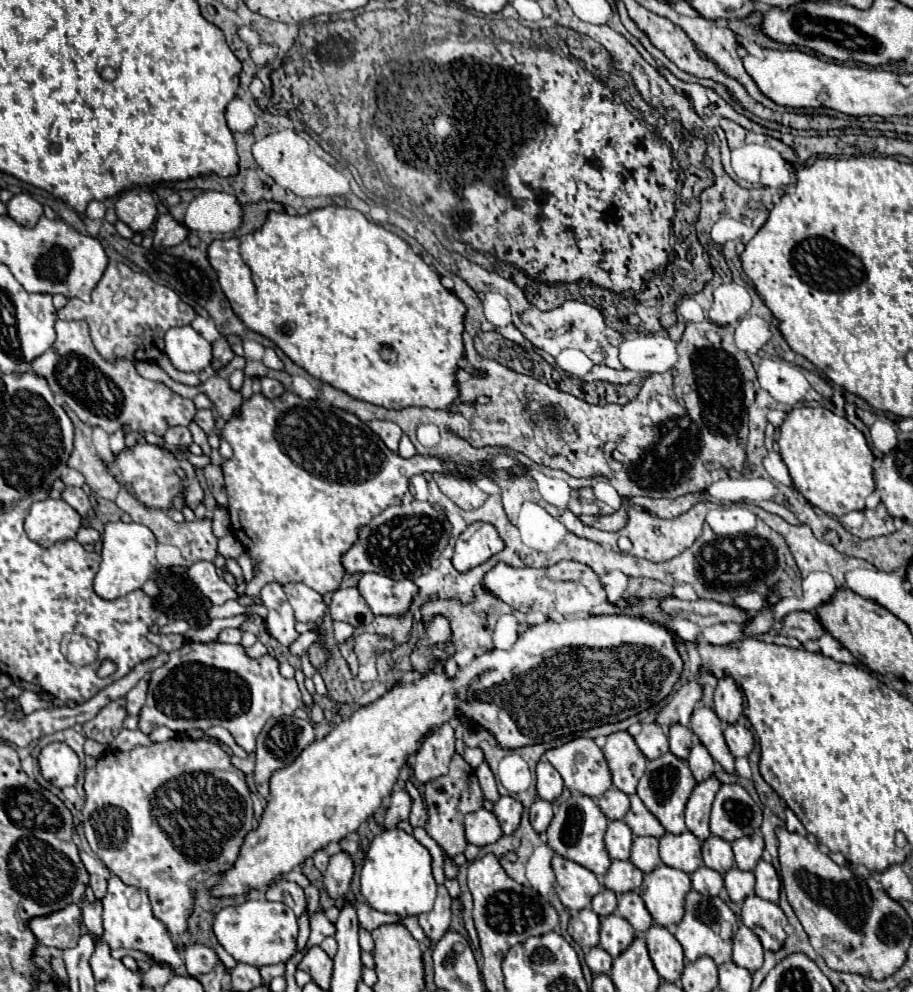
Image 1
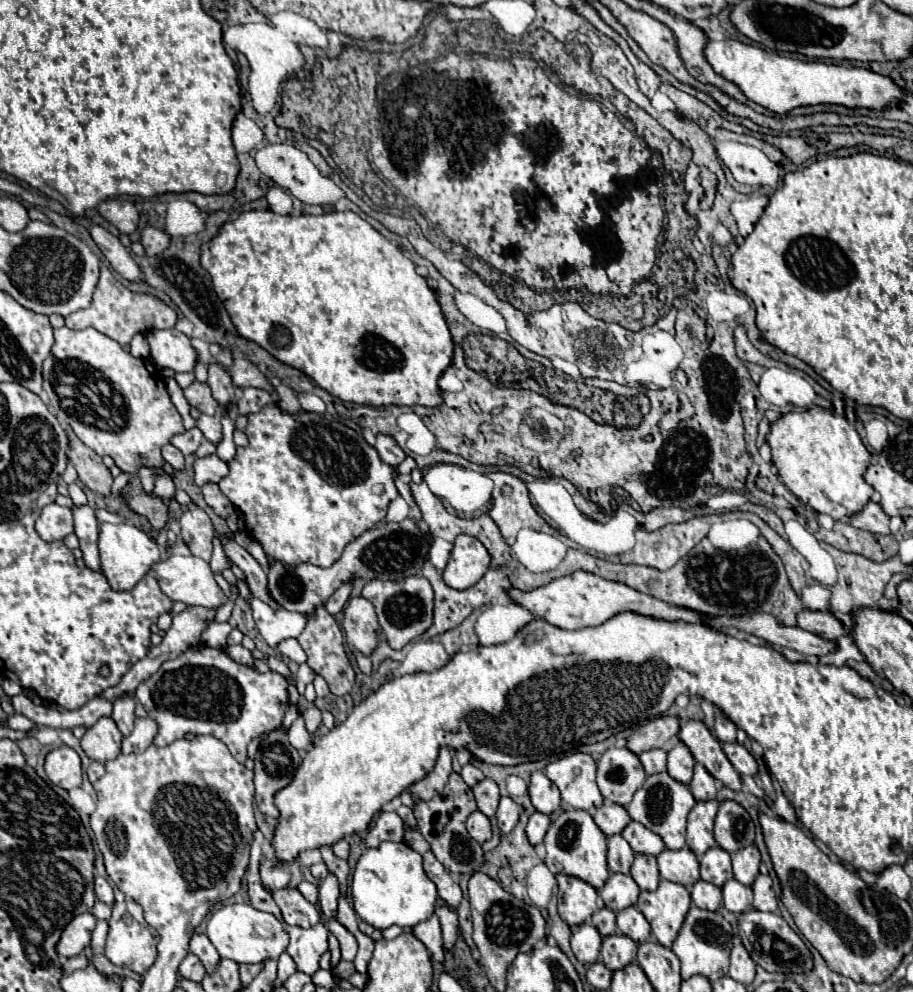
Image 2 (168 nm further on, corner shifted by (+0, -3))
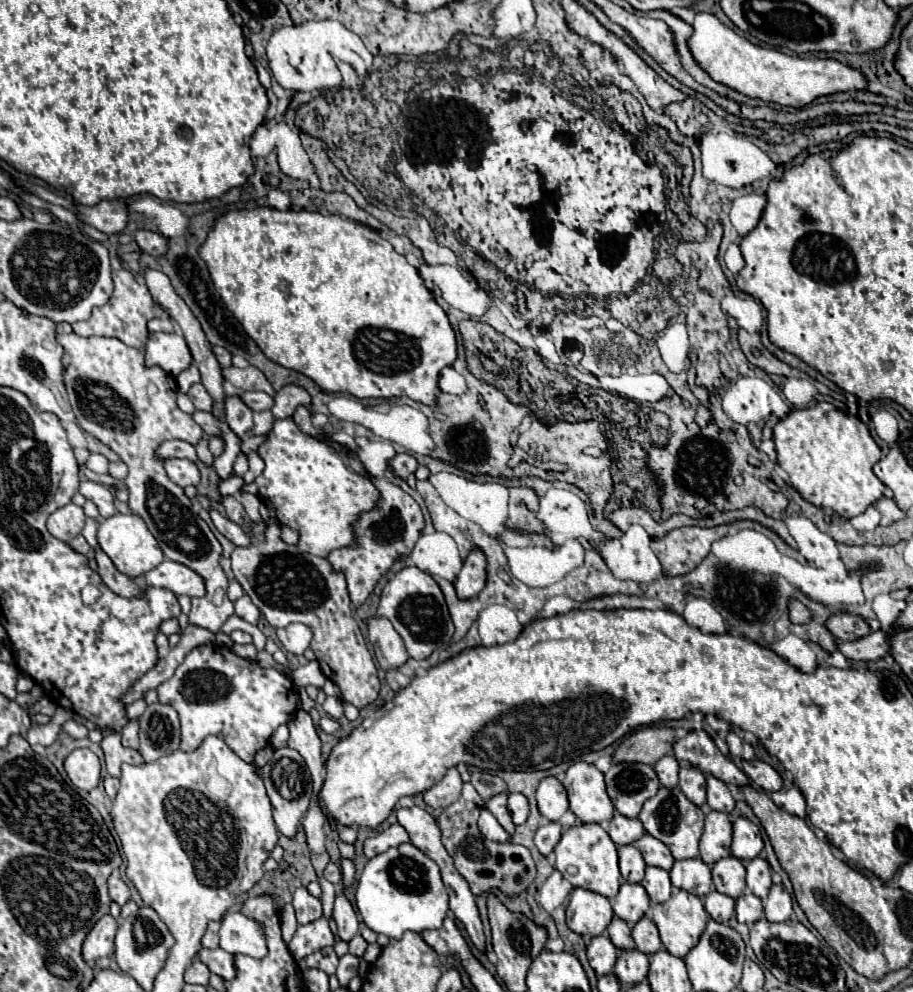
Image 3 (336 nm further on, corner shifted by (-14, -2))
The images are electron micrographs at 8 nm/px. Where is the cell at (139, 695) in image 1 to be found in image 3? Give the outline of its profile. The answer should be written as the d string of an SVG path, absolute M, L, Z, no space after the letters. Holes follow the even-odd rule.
M130 720L122 730L122 744L126 748L138 748L138 722Z

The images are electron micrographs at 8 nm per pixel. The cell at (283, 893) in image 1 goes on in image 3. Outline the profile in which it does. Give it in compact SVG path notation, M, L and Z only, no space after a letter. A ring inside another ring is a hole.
M304 886L294 892L292 906L296 910L298 924L308 924L308 922L314 922L314 920L318 920L322 916L322 904L320 904L320 900L314 898Z

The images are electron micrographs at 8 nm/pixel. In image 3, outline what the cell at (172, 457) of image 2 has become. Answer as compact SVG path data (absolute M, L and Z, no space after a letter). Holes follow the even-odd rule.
M178 458L166 460L164 470L170 476L170 480L174 480L174 484L178 484L180 488L186 488L190 484L198 486L198 482L200 482L198 466L194 462L190 462L190 460L178 460Z

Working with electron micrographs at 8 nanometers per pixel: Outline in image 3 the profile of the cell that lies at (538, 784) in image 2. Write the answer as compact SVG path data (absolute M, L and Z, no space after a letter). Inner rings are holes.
M552 776L544 778L540 782L538 792L536 792L536 800L538 800L540 814L550 822L558 822L558 818L568 810L566 790L562 788L560 780L556 780Z

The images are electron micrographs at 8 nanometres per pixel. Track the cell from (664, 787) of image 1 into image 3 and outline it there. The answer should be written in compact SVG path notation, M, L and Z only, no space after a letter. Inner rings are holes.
M660 788L658 794L654 798L650 798L638 820L644 824L644 830L658 838L660 842L664 842L674 860L690 860L690 858L698 858L698 840L702 836L702 826L704 826L704 812L694 806L684 794L680 788Z

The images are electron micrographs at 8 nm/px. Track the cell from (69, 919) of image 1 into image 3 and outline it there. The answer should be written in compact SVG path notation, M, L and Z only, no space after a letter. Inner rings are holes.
M110 914L100 918L98 924L90 930L90 934L84 940L84 948L82 948L84 960L86 962L94 962L98 958L112 956L114 954L116 930L118 930L118 924L116 924L116 920Z

